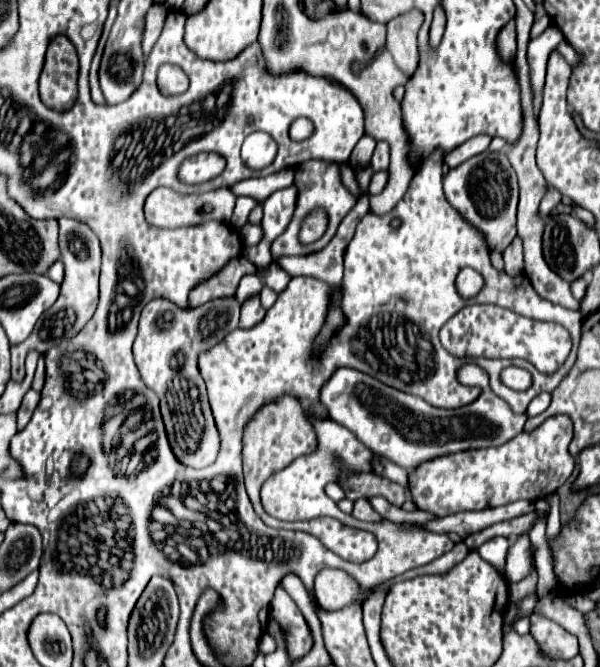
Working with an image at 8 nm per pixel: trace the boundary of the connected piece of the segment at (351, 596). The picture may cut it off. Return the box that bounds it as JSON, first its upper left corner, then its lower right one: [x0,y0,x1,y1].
[316,569,372,609]

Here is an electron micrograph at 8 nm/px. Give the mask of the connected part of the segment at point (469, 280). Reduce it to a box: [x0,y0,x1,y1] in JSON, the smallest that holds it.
[456,268,484,299]

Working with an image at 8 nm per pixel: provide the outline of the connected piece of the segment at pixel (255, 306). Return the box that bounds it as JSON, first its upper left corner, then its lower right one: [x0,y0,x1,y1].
[240,297,266,329]

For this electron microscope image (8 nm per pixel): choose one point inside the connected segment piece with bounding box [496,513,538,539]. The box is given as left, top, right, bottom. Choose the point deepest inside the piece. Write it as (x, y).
(514, 527)

